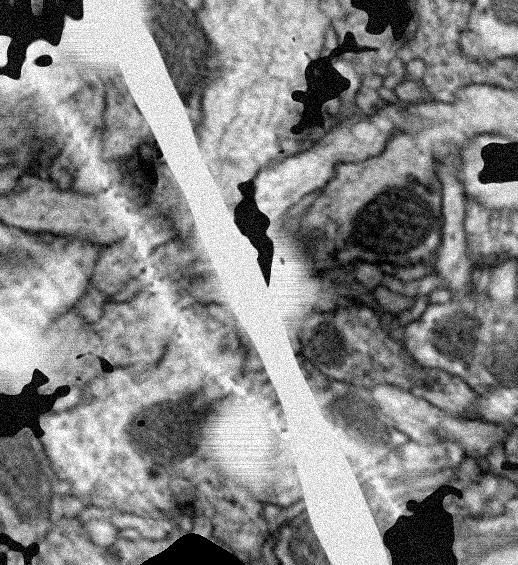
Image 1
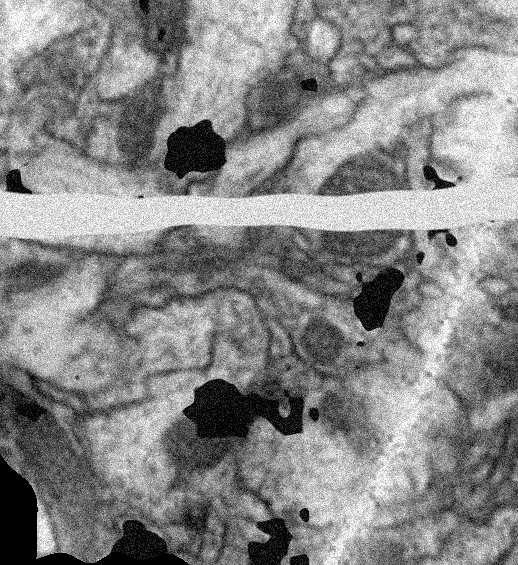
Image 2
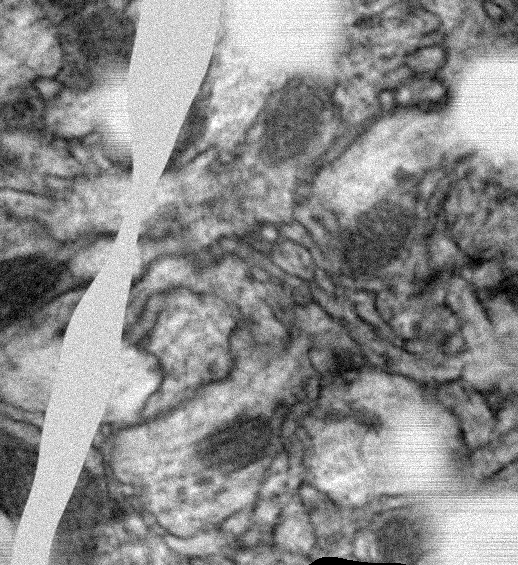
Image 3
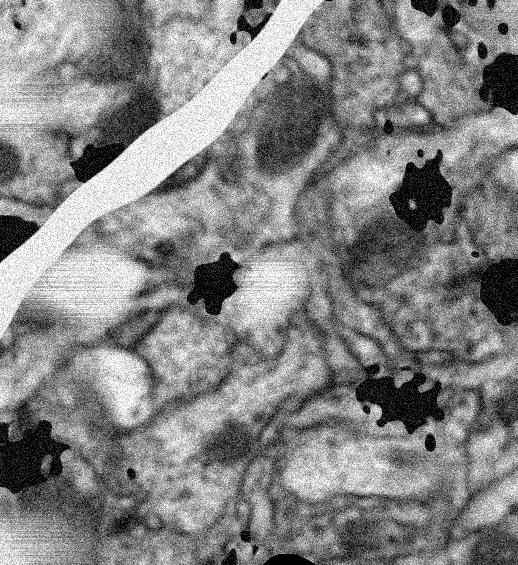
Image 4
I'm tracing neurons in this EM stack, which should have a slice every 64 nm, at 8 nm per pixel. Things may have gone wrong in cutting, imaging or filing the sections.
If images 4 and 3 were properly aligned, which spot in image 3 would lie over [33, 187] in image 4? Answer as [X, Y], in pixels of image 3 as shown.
[42, 180]

